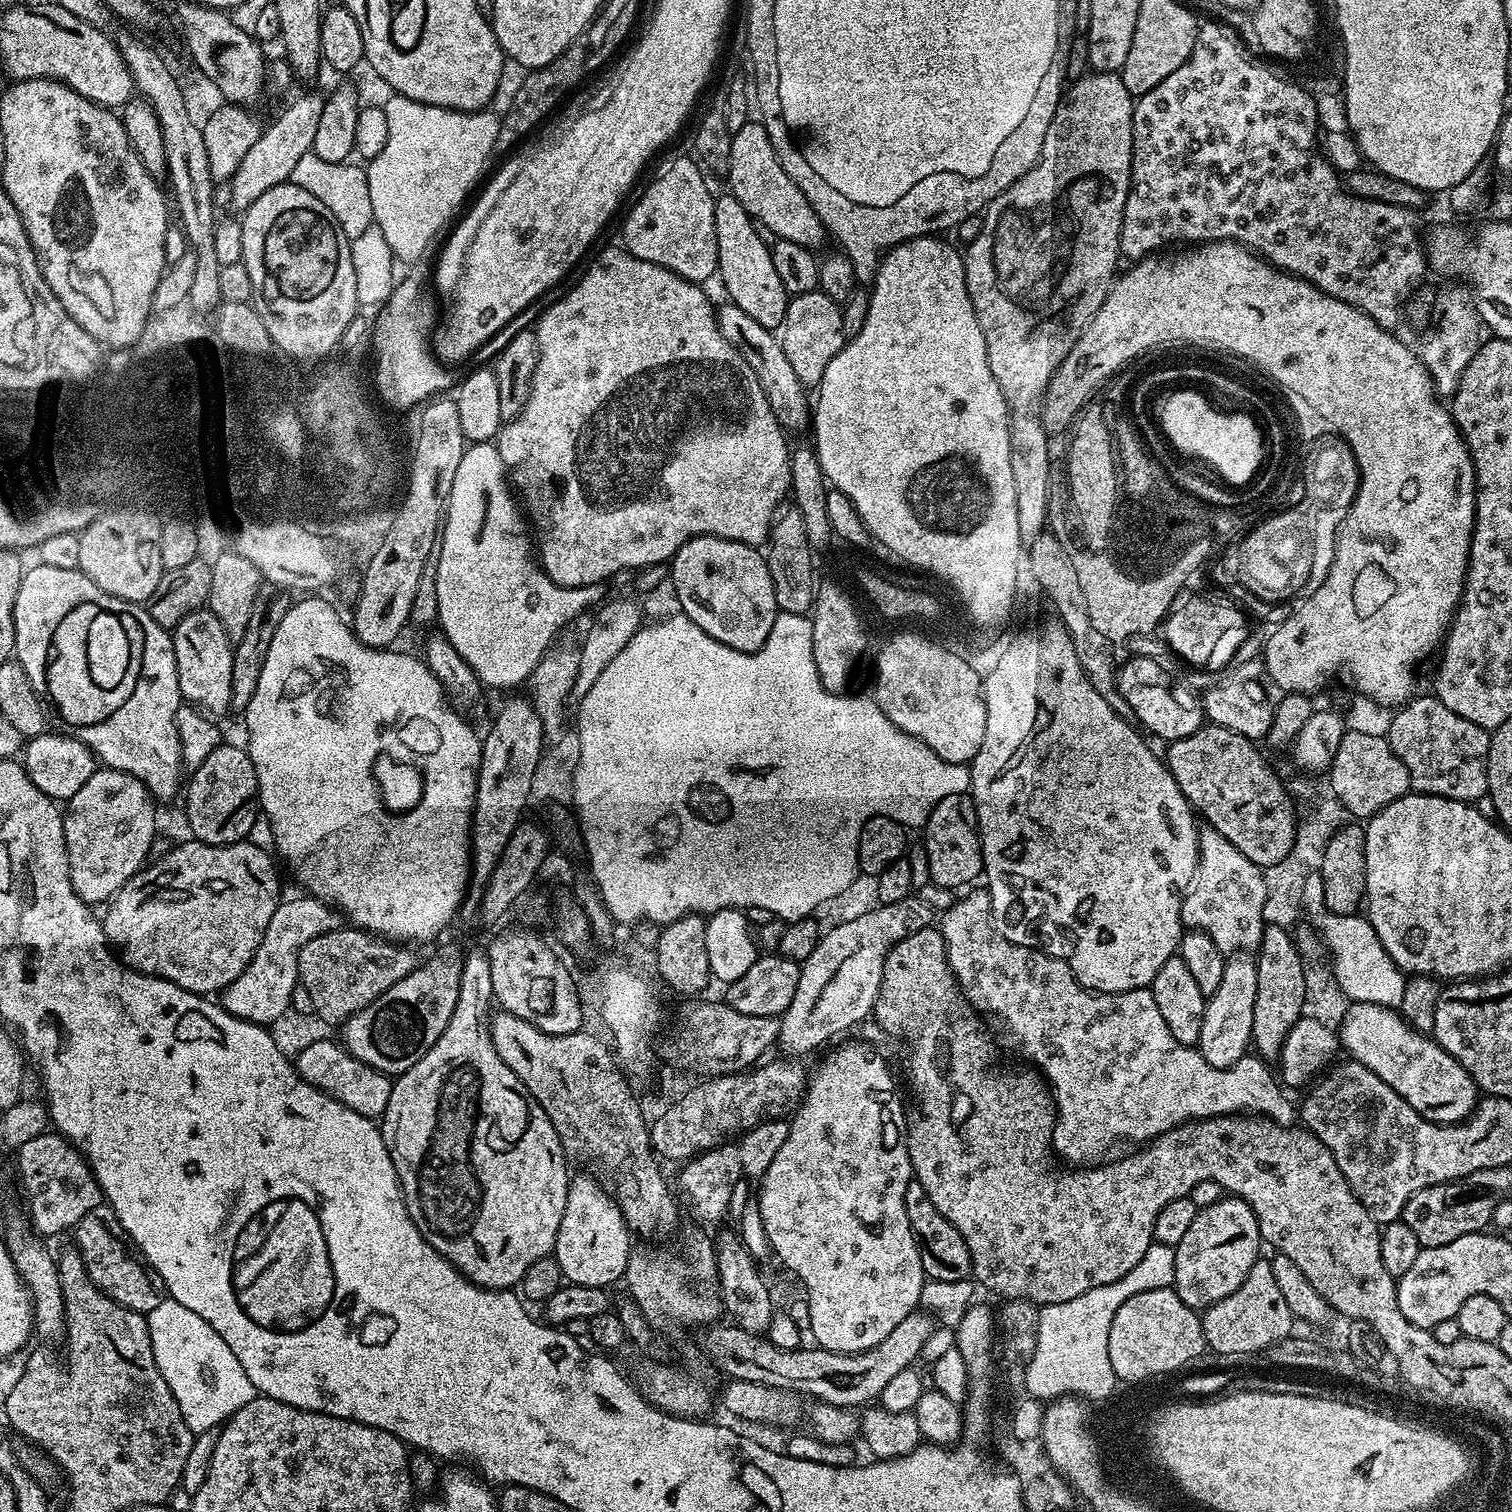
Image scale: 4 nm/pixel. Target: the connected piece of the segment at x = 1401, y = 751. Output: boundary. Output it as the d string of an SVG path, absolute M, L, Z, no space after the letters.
M1435 695L1419 696L1395 709L1396 717L1389 722L1388 732L1386 731L1388 745L1394 750L1408 774L1411 791L1451 800L1480 801L1488 790L1488 751L1492 741L1489 729L1474 722L1466 722L1466 718L1454 714L1454 710L1446 710L1446 706L1442 706L1442 702L1437 700Z

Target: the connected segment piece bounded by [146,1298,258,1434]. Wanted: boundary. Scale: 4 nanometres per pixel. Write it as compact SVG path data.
M161 1298L158 1306L146 1315L154 1362L162 1378L166 1378L174 1402L178 1402L186 1426L190 1426L194 1434L219 1429L235 1412L242 1410L246 1402L256 1399L256 1387L246 1370L242 1370L242 1362L234 1358L230 1346L222 1342L218 1330L214 1330L206 1318L198 1318L194 1310L186 1310L182 1302L171 1298Z

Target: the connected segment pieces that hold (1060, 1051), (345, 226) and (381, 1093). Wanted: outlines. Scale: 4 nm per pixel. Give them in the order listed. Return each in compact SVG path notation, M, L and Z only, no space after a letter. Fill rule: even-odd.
M976 886L965 891L957 899L954 906L950 906L948 911L939 917L938 927L942 938L946 942L946 958L950 962L950 970L954 974L956 984L960 988L960 993L965 1000L976 1009L977 1013L985 1017L993 1016L998 1023L1004 1027L1006 1035L1012 1039L1012 1044L1029 1060L1031 1067L1038 1070L1039 1075L1046 1081L1052 1099L1056 1105L1056 1125L1052 1127L1052 1151L1057 1157L1065 1160L1063 1163L1068 1166L1079 1166L1082 1168L1094 1168L1102 1164L1107 1164L1113 1159L1116 1147L1123 1140L1129 1140L1132 1146L1143 1146L1160 1136L1163 1132L1168 1132L1171 1128L1177 1128L1179 1124L1186 1124L1189 1120L1209 1120L1212 1116L1235 1116L1237 1114L1259 1114L1266 1120L1272 1120L1275 1124L1295 1125L1298 1120L1298 1112L1290 1101L1284 1097L1285 1089L1278 1083L1267 1063L1259 1055L1247 1054L1240 1061L1234 1062L1226 1069L1215 1069L1203 1058L1198 1047L1183 1044L1170 1034L1166 1022L1162 1018L1162 1013L1158 1011L1158 1005L1154 1003L1154 994L1151 987L1135 988L1129 992L1093 992L1091 988L1083 988L1074 978L1070 966L1066 960L1055 960L1052 956L1047 956L1045 952L1039 952L1036 948L1018 946L997 932L995 924L992 922L992 899L987 887Z
M308 151L292 169L289 179L289 183L309 191L330 210L349 241L362 236L365 230L373 227L374 224L367 171L359 163L356 163L357 165L352 163L347 161L342 163L324 162L317 155Z
M331 1038L314 1042L295 1057L294 1063L303 1080L342 1102L348 1109L368 1119L377 1119L383 1115L392 1093L393 1081L385 1073L354 1058L339 1041Z

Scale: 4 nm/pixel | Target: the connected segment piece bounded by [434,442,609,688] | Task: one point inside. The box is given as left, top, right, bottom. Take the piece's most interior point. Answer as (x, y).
(496, 605)

